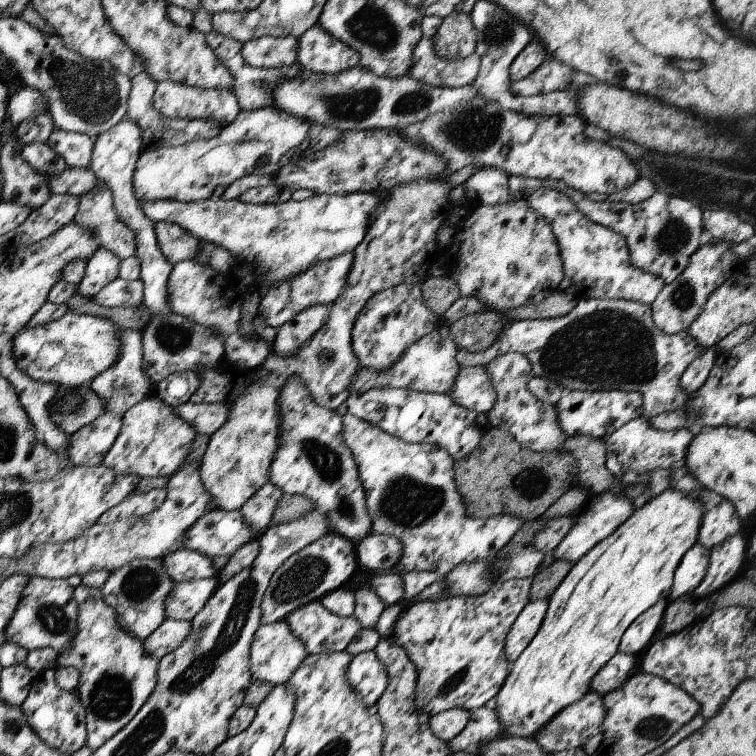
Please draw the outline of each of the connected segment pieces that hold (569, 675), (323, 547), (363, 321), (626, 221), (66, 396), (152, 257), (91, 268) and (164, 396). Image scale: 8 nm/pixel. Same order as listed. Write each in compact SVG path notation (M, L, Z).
M668 487L660 495L633 510L633 513L604 540L597 542L568 571L560 586L550 595L540 630L514 661L492 706L504 730L512 737L531 738L560 710L590 691L592 677L619 650L624 631L658 600L667 599L675 570L687 550L697 543L704 507L682 491Z
M336 532L311 542L296 554L290 555L278 570L271 575L268 588L260 603L261 624L275 623L285 618L298 607L318 601L325 594L347 586L360 570L355 545L344 535Z
M420 284L390 287L372 295L356 317L351 347L360 367L386 370L408 346L436 328L440 319L425 305Z
M570 188L570 198L582 214L592 222L613 228L627 240L631 263L660 277L665 284L676 280L688 266L694 251L705 239L703 210L688 199L656 191L645 201L632 204L624 201L594 201L579 190Z
M62 385L62 398L58 390L47 405L49 419L67 435L74 434L105 411L103 401L90 386Z
M124 118L110 130L99 134L94 141L92 158L88 167L96 175L98 181L104 181L111 188L114 209L118 213L118 218L126 226L129 226L135 234L135 255L141 262L140 280L143 282L143 304L151 310L152 316L171 313L167 280L173 269L173 264L168 262L168 259L162 254L157 243L154 222L144 214L144 209L135 197L133 189L133 174L142 154L142 129L137 122Z
M98 247L98 250L86 260L84 278L77 286L77 293L92 299L104 286L119 277L120 267L120 257L107 248Z
M192 370L164 378L155 384L153 390L156 395L171 407L182 405L190 401L190 397L202 384L202 378Z

